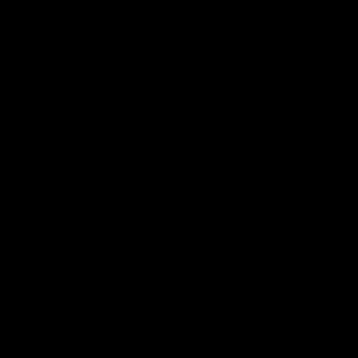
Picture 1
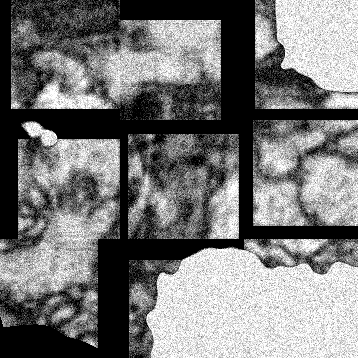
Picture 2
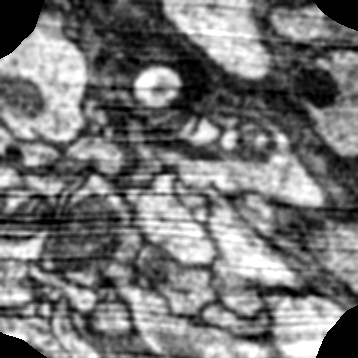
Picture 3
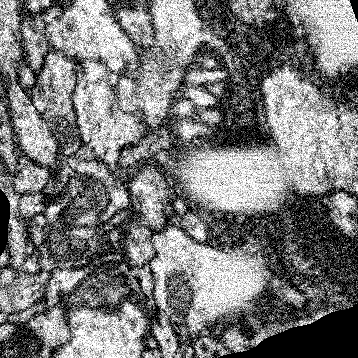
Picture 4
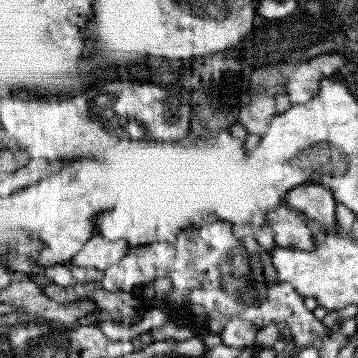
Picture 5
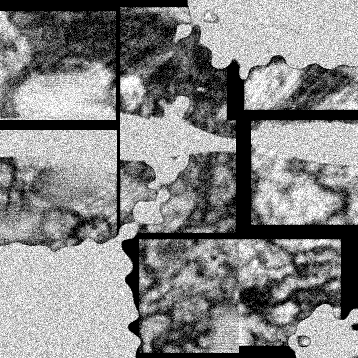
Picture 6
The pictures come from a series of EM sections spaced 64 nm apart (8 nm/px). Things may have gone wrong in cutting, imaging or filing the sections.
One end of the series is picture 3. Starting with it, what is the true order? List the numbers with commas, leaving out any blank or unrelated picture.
3, 4, 2, 5, 6

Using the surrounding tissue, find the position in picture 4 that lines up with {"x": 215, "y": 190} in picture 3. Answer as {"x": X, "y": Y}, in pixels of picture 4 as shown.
{"x": 141, "y": 84}

